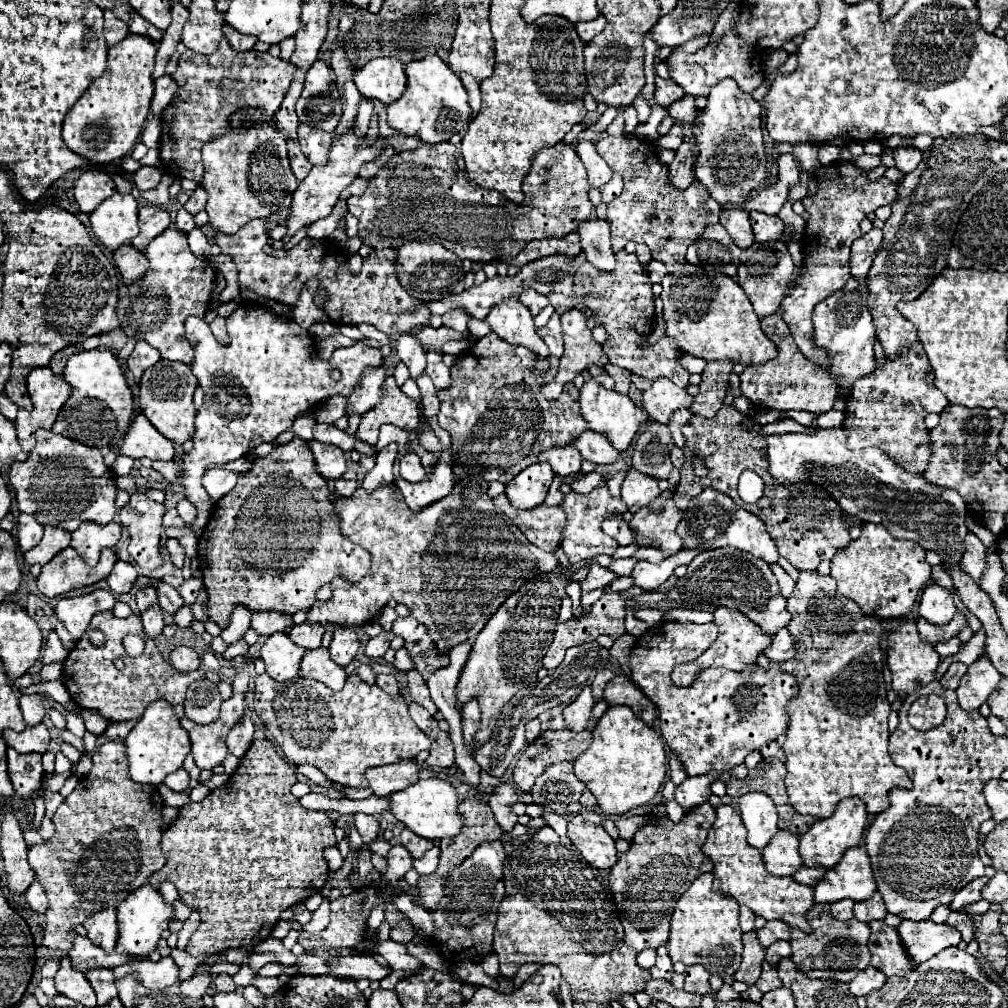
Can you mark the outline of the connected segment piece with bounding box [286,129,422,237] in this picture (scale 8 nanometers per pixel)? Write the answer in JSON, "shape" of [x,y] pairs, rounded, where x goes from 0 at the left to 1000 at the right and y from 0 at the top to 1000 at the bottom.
{"shape":[[[347,128],[343,134],[331,134],[329,144],[325,148],[325,162],[323,164],[313,164],[310,166],[310,170],[306,172],[306,176],[302,180],[296,182],[296,188],[292,189],[292,197],[290,197],[290,211],[286,215],[286,235],[290,235],[298,225],[308,223],[323,213],[327,213],[331,201],[335,199],[337,191],[355,176],[355,168],[363,162],[369,160],[383,144],[389,144],[393,150],[403,150],[403,148],[413,148],[417,146],[417,138],[413,134],[405,136],[399,132],[393,132],[389,136],[373,136],[371,142],[367,142],[367,138],[361,136],[353,136],[351,128]]]}

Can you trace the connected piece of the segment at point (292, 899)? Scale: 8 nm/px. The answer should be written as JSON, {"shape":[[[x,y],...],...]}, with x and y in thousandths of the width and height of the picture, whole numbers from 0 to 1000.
{"shape":[[[254,733],[240,751],[238,761],[228,769],[228,773],[212,783],[202,795],[187,797],[179,803],[177,811],[161,826],[161,846],[165,858],[149,870],[153,880],[159,874],[169,872],[179,890],[200,908],[200,918],[188,930],[185,945],[190,949],[204,951],[210,945],[224,943],[228,939],[254,939],[264,930],[268,930],[278,906],[296,894],[306,892],[315,886],[325,872],[325,856],[319,842],[333,836],[331,814],[325,813],[321,805],[302,803],[296,793],[288,787],[288,781],[298,775],[294,759],[288,759],[266,733]]]}

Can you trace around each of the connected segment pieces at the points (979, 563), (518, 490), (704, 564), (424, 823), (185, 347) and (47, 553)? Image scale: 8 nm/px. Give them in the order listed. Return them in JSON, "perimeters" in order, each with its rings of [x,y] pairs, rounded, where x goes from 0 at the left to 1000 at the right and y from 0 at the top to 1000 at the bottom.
{"perimeters":[[[[968,531],[958,533],[958,551],[954,553],[954,564],[972,580],[980,557],[978,557],[978,543]]],[[[530,459],[516,467],[504,481],[502,493],[514,505],[528,505],[540,499],[546,479],[550,475],[550,467],[546,459]]],[[[718,543],[718,545],[702,545],[696,547],[687,555],[683,561],[683,568],[675,572],[667,584],[655,588],[647,586],[649,600],[655,596],[665,596],[677,602],[688,602],[688,600],[702,600],[702,602],[726,602],[738,608],[742,614],[752,618],[756,626],[762,630],[768,630],[776,622],[782,620],[786,614],[784,606],[780,604],[780,594],[774,590],[770,572],[764,566],[764,563],[756,555],[748,555],[746,551],[740,551],[738,547]]],[[[427,771],[427,773],[419,773],[415,777],[407,779],[401,785],[391,787],[389,795],[387,795],[387,805],[407,824],[431,834],[431,832],[440,832],[440,830],[452,830],[458,824],[460,811],[454,807],[454,799],[456,799],[456,791],[454,791],[454,785],[450,783],[450,779],[444,773]]],[[[173,223],[161,229],[157,237],[151,237],[143,251],[149,257],[149,271],[145,271],[141,281],[137,279],[119,289],[119,324],[129,334],[145,336],[151,344],[159,348],[163,356],[188,362],[192,356],[192,348],[183,332],[183,318],[187,313],[202,314],[208,305],[214,271],[210,267],[204,267],[202,257],[192,255],[187,245],[187,233],[183,229],[177,229]]],[[[46,521],[46,523],[44,523],[44,533],[42,533],[42,537],[40,537],[34,545],[26,547],[26,549],[24,549],[24,555],[26,555],[26,559],[30,559],[30,561],[34,561],[34,559],[44,561],[44,559],[48,559],[56,549],[60,549],[63,543],[67,543],[69,537],[71,537],[71,529],[69,529],[69,527],[63,527],[63,525],[60,525],[60,523],[50,523],[50,521]]]]}

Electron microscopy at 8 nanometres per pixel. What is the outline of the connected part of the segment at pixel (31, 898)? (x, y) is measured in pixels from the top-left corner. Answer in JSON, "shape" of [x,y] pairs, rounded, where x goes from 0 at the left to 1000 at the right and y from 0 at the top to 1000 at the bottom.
{"shape":[[[34,874],[24,888],[26,888],[28,898],[34,904],[38,904],[38,906],[44,906],[46,904],[46,884],[44,884],[44,880],[42,880],[40,874]]]}

